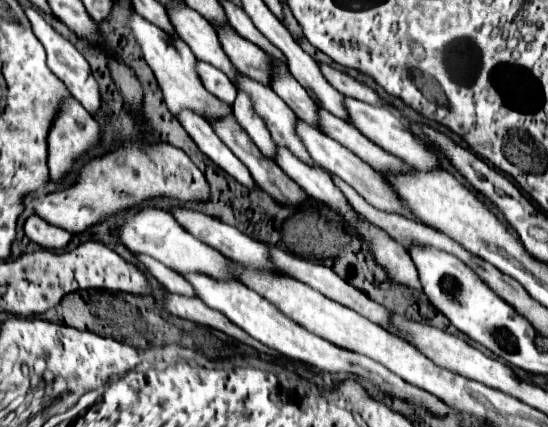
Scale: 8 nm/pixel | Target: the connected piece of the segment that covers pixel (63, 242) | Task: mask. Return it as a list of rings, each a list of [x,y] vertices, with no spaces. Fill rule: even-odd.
[[[30,216],[24,224],[24,232],[32,242],[36,242],[38,246],[42,246],[46,250],[64,250],[68,246],[68,242],[74,238],[72,232],[52,226],[46,220],[42,220],[40,216]]]

